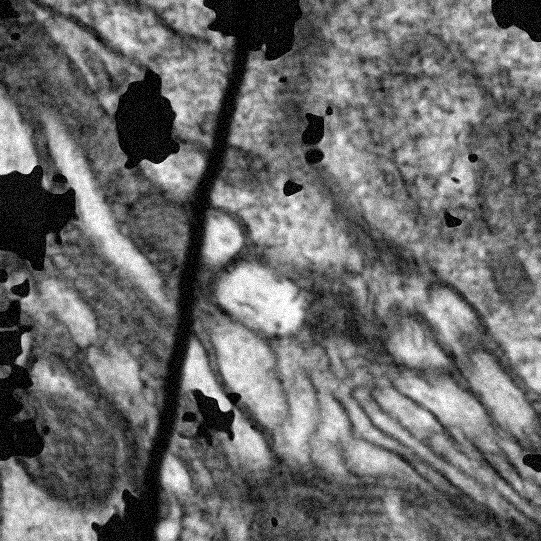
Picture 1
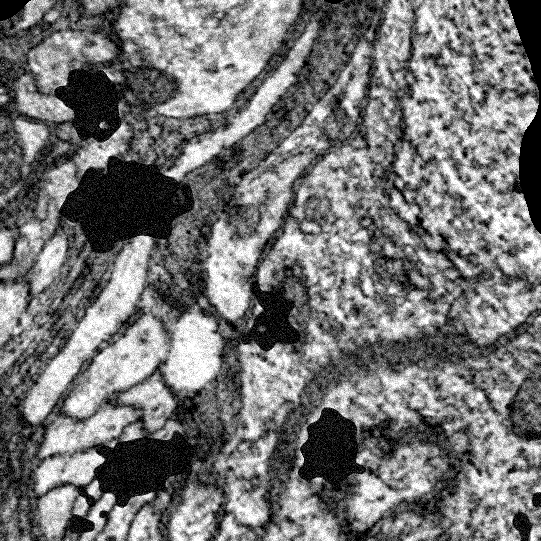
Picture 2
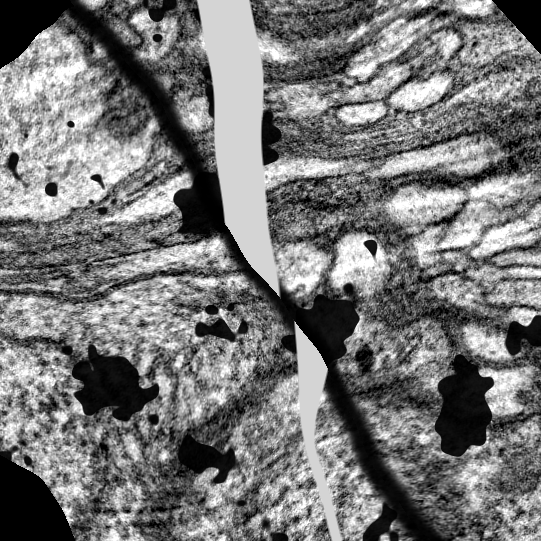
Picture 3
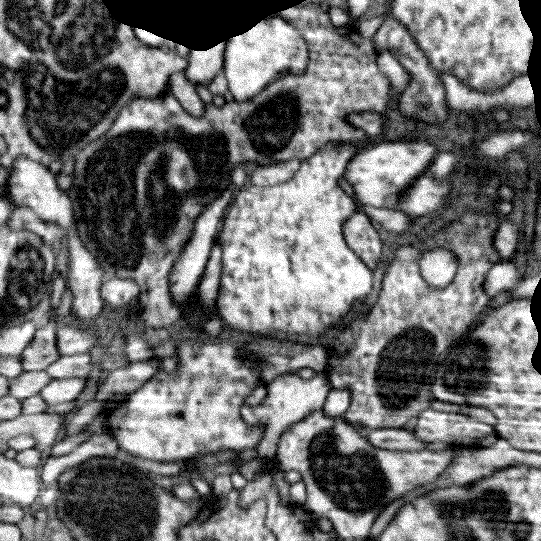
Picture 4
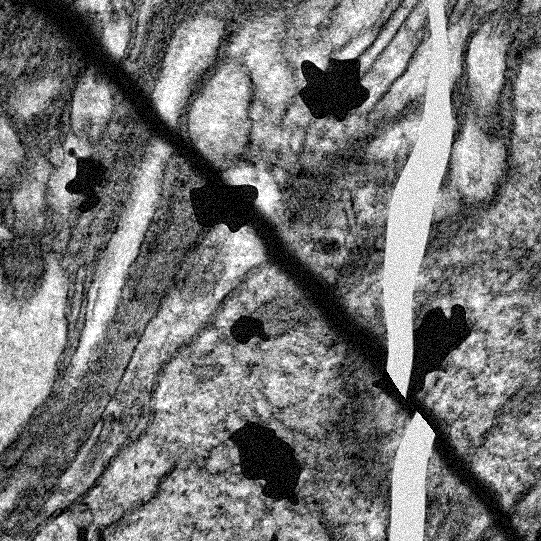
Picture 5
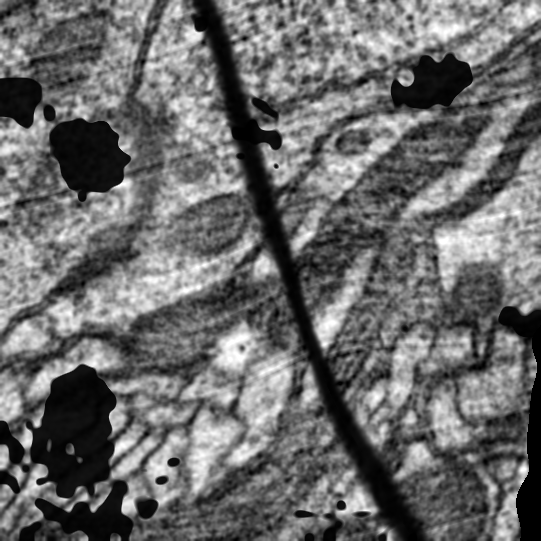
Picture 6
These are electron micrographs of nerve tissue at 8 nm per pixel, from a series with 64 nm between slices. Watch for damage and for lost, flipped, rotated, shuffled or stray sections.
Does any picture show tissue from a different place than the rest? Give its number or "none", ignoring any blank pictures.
4

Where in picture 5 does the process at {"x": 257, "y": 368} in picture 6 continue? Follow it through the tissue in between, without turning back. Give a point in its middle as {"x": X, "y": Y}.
{"x": 220, "y": 125}

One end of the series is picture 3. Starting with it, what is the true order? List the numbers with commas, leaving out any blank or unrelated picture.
3, 5, 1, 2, 6

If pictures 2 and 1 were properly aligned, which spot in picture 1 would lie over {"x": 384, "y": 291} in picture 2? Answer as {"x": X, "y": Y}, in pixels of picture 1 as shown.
{"x": 254, "y": 71}

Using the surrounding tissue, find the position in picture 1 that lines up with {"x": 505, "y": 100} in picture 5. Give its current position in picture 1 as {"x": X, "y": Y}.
{"x": 512, "y": 374}

